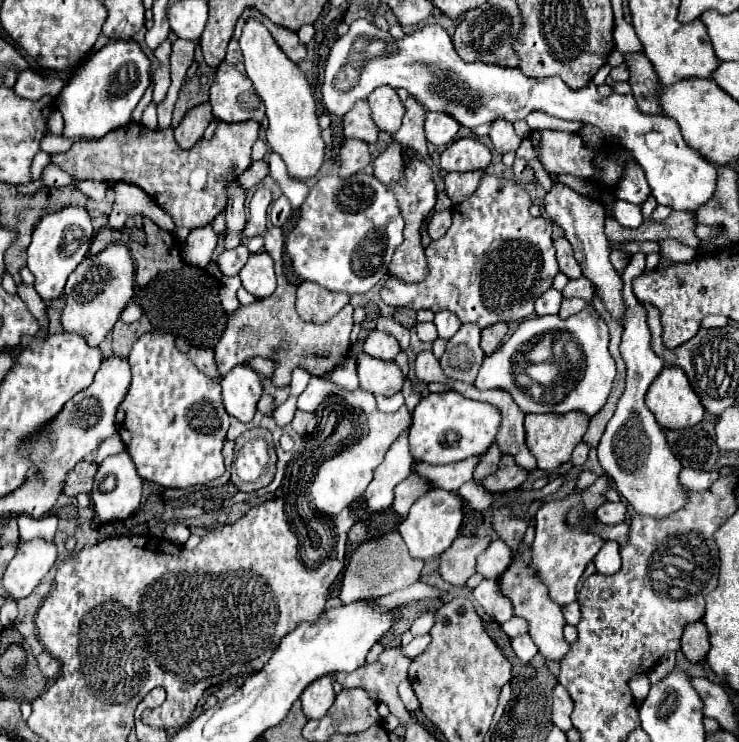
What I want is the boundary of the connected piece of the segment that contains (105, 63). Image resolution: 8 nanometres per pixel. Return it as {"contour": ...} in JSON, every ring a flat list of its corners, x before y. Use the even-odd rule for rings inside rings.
{"contour":[[113,40,105,44,55,98,65,120,63,134,69,138,103,138,107,132,129,124,131,112,151,84,151,74,153,64,135,40]]}

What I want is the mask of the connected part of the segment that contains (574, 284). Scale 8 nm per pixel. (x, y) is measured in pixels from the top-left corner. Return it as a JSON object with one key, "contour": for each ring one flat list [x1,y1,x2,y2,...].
{"contour":[[587,278,571,280,565,286,565,290,563,290,563,298,583,298,585,302,591,302,591,298,593,298,593,284]]}

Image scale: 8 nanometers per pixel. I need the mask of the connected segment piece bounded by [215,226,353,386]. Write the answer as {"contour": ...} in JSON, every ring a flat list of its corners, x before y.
{"contour":[[271,226,265,232,265,252,273,258,277,270,277,290,269,298,259,298,251,306,241,306,235,316,229,316,229,324,219,344,215,346,217,354,217,372,227,374,233,366,245,364,247,358,271,358,277,360,279,366,273,374,273,382,277,386,285,386,291,382,291,370,295,366,305,368,311,376,321,376,325,372,335,370,347,354,349,332,353,328,353,306,347,304,339,314,335,314,325,324,303,322,295,312,295,286,285,280,283,274,283,234,281,228]]}

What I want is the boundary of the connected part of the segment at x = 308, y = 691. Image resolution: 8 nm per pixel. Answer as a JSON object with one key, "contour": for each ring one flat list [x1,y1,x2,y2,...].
{"contour":[[325,676,321,680,315,680,301,694,301,708,303,708,305,718,307,720,319,720,331,708,333,700,335,700,333,678,331,676]]}

